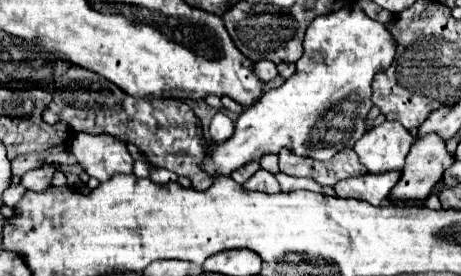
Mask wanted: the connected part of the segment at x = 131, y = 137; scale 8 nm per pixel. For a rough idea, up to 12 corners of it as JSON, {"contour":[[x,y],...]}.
{"contour":[[70,66],[48,124],[112,134],[148,164],[212,184],[200,120],[182,100],[138,100]]}

